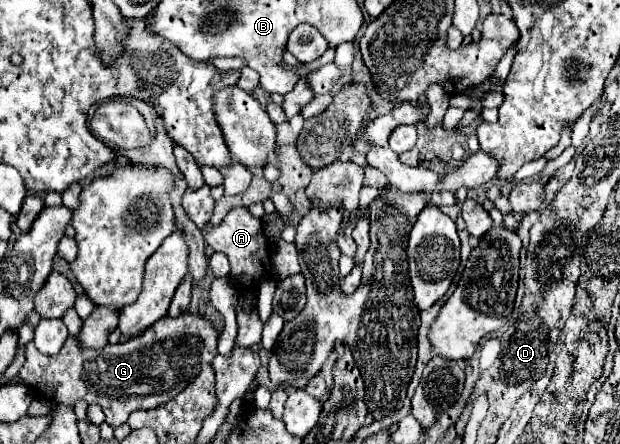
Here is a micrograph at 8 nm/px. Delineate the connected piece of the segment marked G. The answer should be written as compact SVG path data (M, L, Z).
M190 313L180 315L180 317L166 315L166 319L156 321L142 335L136 335L136 337L132 337L124 343L116 343L116 345L108 343L102 351L100 349L80 349L76 339L68 337L58 355L48 357L48 355L42 355L36 349L36 345L30 341L26 345L26 363L18 377L22 379L24 385L28 385L34 393L38 391L38 395L48 401L54 399L56 403L74 405L78 399L86 399L88 403L100 403L100 407L106 415L106 423L110 423L112 427L118 427L118 425L126 423L126 419L132 411L154 409L154 407L174 399L198 375L202 365L212 363L212 359L218 353L216 341L218 341L218 333L204 317L190 315Z

